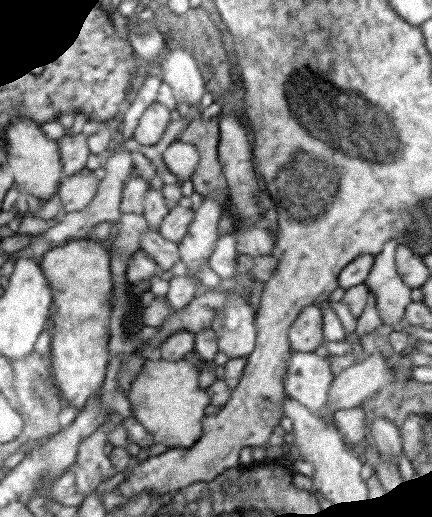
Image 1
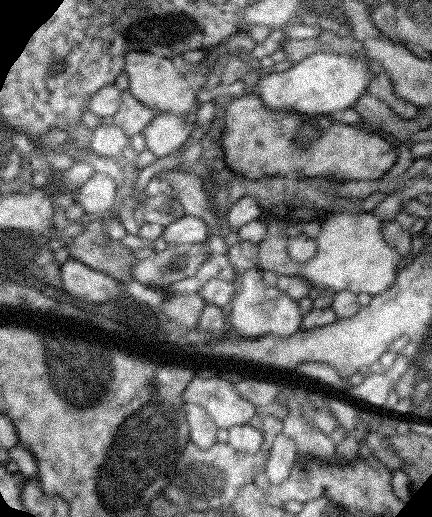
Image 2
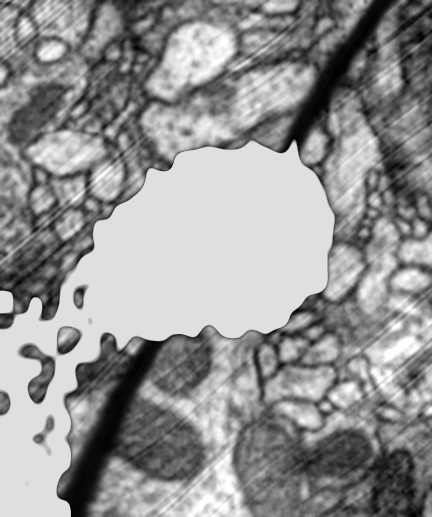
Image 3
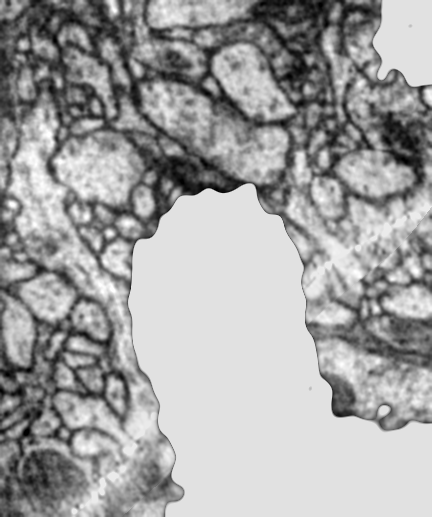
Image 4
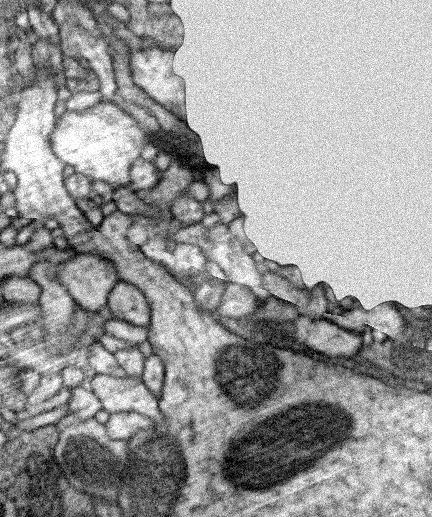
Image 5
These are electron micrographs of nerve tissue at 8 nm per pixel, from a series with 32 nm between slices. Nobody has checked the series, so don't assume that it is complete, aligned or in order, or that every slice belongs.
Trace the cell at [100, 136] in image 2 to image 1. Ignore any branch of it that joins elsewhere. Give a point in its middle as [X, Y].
[97, 142]

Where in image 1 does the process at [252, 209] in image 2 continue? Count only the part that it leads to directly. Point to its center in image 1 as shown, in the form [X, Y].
[141, 267]

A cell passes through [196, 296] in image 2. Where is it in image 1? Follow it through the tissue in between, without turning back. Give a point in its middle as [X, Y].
[256, 241]

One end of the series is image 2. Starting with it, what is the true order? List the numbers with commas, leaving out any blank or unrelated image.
2, 3, 5, 4, 1

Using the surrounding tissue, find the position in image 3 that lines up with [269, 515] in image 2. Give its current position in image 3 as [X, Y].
[419, 433]

